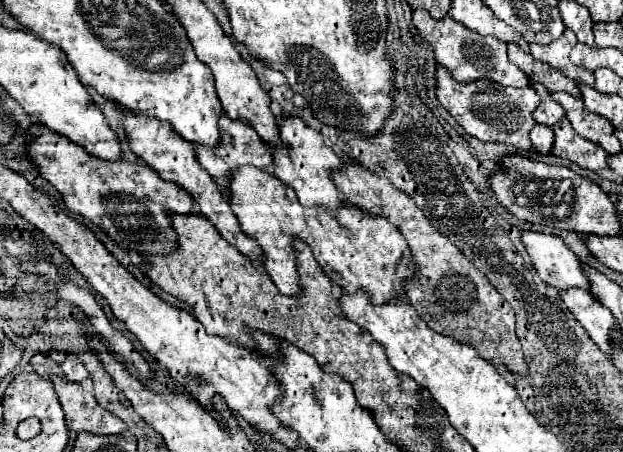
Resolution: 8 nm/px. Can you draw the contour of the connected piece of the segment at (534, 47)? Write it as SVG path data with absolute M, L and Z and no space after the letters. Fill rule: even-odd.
M564 30L564 36L560 36L560 40L554 40L552 44L530 44L530 54L540 60L540 62L546 62L550 64L552 68L560 70L564 76L572 78L572 80L580 80L580 84L588 84L592 86L594 84L594 74L590 70L584 70L584 68L578 68L570 62L570 50L574 48L576 44L576 36L572 30Z

